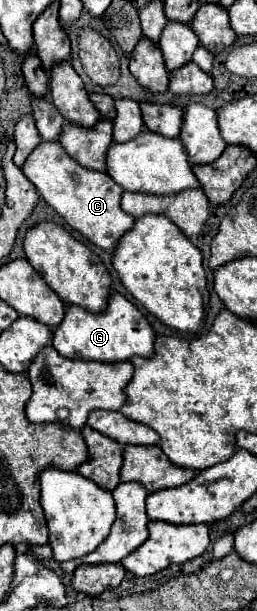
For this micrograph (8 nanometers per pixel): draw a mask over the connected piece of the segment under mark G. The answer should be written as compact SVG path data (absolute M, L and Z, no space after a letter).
M110 292L110 300L104 312L92 314L78 306L66 306L64 320L52 332L52 346L68 358L98 360L98 362L124 362L132 356L154 354L154 330L146 316L122 294Z

